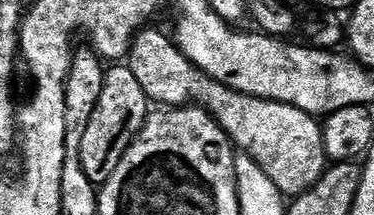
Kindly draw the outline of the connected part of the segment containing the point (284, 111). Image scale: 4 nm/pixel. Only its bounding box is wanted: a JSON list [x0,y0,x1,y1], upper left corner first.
[127,26,327,197]

